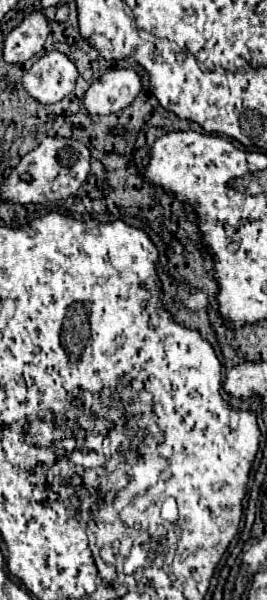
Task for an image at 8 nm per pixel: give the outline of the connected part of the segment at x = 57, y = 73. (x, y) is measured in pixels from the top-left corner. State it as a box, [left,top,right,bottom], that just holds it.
[23,52,75,104]

